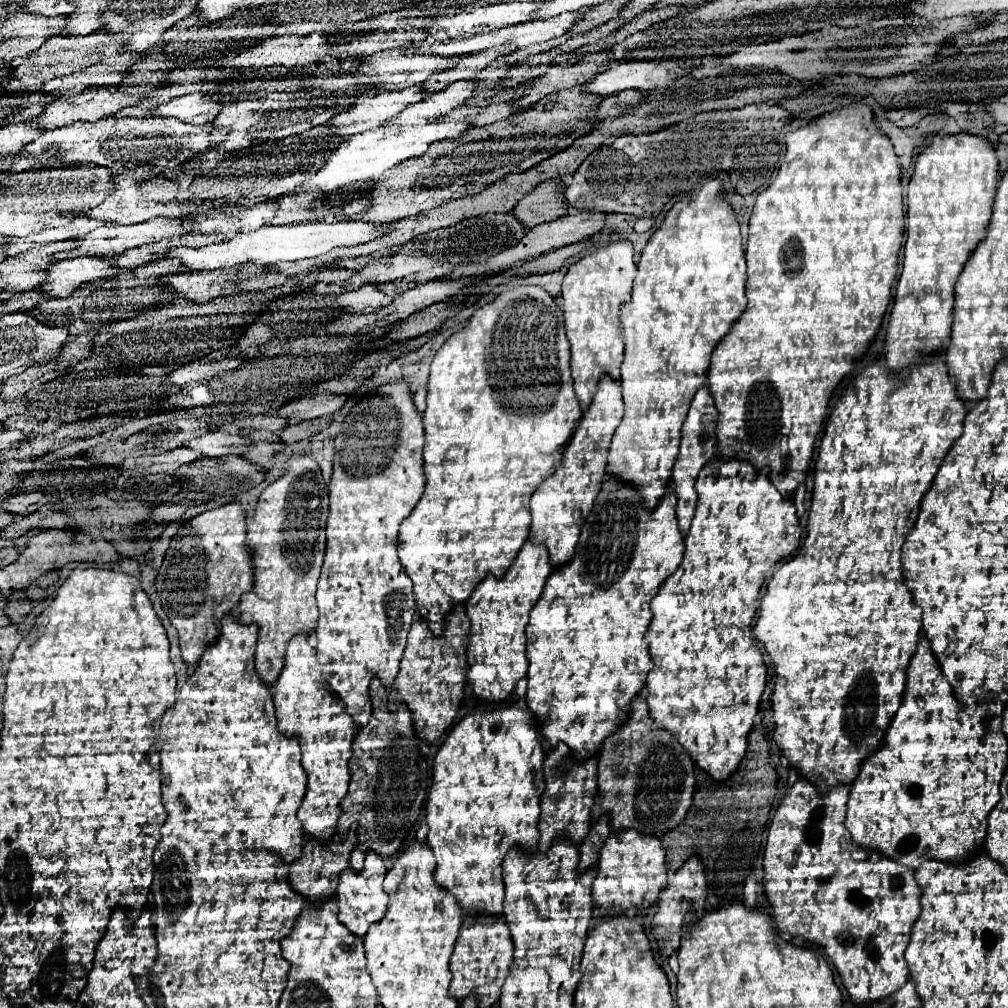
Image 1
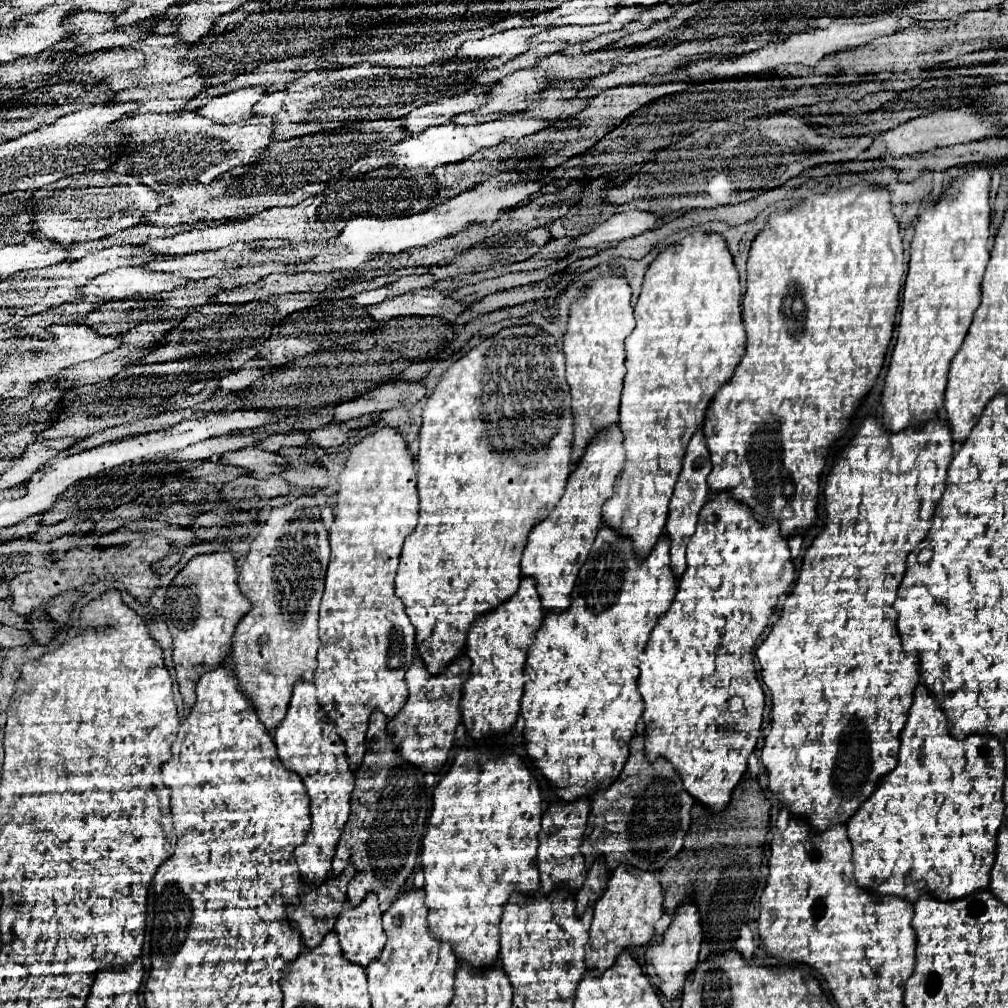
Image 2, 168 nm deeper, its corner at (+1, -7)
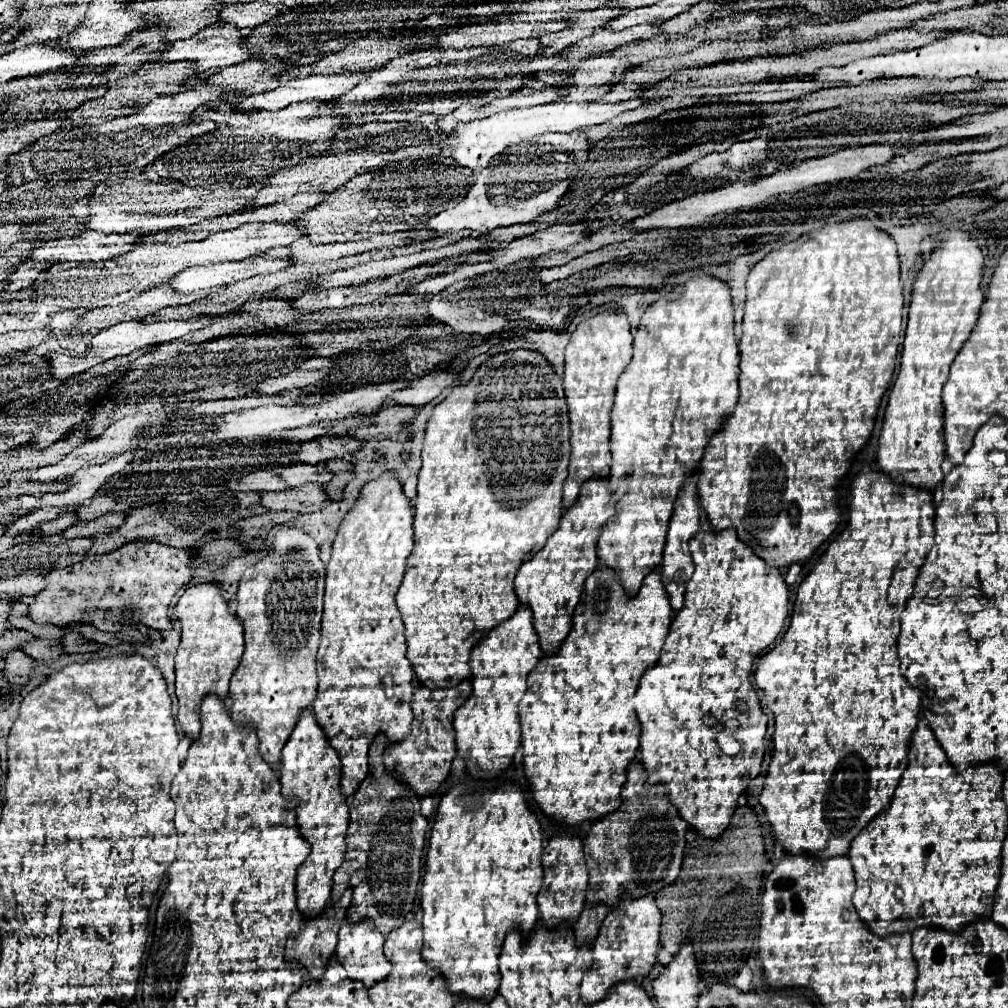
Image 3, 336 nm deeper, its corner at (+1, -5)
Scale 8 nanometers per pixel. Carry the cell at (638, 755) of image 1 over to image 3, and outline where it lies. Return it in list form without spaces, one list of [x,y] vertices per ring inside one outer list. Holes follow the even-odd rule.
[[[667,793],[625,799],[617,811],[593,821],[583,839],[589,887],[593,891],[587,893],[587,903],[615,907],[623,891],[639,897],[657,893],[661,887],[673,883],[683,861],[685,833],[687,823],[679,817],[677,807],[669,801]]]

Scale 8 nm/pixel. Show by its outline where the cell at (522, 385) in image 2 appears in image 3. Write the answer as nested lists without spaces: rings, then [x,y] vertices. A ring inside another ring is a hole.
[[[515,349],[507,353],[499,353],[495,357],[489,357],[467,385],[455,385],[451,393],[433,407],[433,413],[427,421],[427,429],[423,435],[423,465],[419,471],[419,485],[417,485],[417,497],[415,497],[415,547],[411,555],[407,557],[407,569],[403,583],[397,591],[397,607],[401,611],[403,623],[405,623],[405,637],[407,637],[407,657],[413,665],[415,677],[419,683],[423,683],[429,689],[439,687],[455,687],[461,679],[471,677],[469,669],[469,653],[477,639],[481,639],[487,631],[491,631],[499,621],[509,619],[519,599],[513,591],[513,579],[519,569],[519,565],[529,559],[555,531],[559,525],[561,513],[563,513],[563,483],[567,477],[567,465],[569,465],[569,413],[565,403],[565,391],[561,387],[561,375],[551,367],[547,357],[539,351],[531,349]]]

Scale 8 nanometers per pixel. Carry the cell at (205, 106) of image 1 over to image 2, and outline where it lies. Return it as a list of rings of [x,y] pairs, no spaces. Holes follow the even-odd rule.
[[[249,87],[229,95],[211,97],[209,103],[201,107],[197,113],[217,123],[237,123],[255,115],[253,107],[261,101],[265,93],[267,93],[267,87]]]

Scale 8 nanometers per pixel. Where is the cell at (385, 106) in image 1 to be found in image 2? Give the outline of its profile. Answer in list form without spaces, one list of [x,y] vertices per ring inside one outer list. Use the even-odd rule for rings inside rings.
[[[463,93],[457,97],[441,97],[435,103],[415,107],[407,117],[405,123],[411,133],[421,133],[427,127],[443,125],[451,117],[459,113],[469,113],[473,109],[479,109],[485,103],[485,93]]]

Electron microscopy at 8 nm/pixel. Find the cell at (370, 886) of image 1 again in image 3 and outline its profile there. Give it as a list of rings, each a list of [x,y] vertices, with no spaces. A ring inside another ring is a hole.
[[[345,919],[343,927],[339,929],[339,943],[335,955],[351,979],[361,981],[365,987],[371,987],[371,983],[377,983],[379,979],[385,979],[391,973],[391,963],[383,953],[383,943],[385,943],[385,935],[375,929],[373,919],[363,919],[357,923]]]

